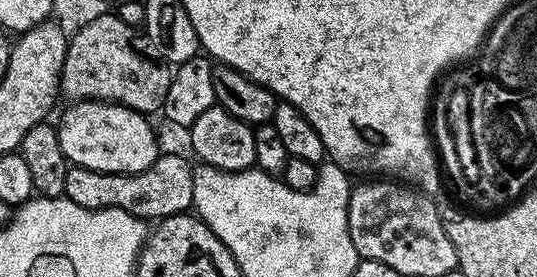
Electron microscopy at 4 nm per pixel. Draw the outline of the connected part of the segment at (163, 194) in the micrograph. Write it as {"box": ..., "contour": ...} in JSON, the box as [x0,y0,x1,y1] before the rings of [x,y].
{"box":[63,153,194,221],"contour":[[[164,153],[157,154],[154,162],[137,175],[102,173],[85,167],[69,166],[63,198],[74,201],[74,205],[82,205],[82,209],[91,211],[108,211],[113,207],[126,209],[126,213],[145,221],[168,219],[172,215],[185,214],[192,207],[194,197],[192,169],[193,164],[187,163],[182,156],[164,155]]]}

